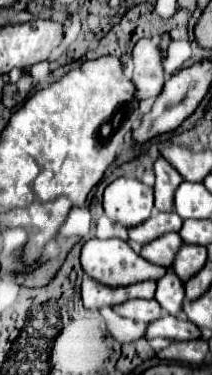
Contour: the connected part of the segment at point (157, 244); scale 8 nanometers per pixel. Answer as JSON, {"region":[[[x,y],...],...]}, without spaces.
{"region":[[[170,232],[154,242],[150,242],[148,246],[142,248],[142,256],[152,262],[152,264],[158,264],[158,266],[164,266],[164,268],[170,268],[172,262],[174,262],[174,256],[176,252],[180,250],[182,246],[182,238],[176,234],[176,232]]]}

